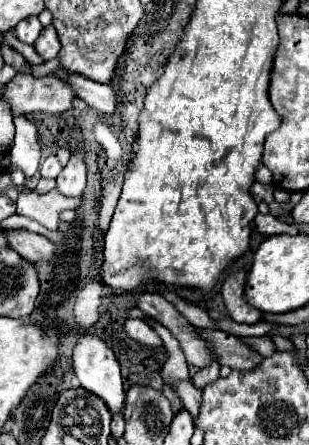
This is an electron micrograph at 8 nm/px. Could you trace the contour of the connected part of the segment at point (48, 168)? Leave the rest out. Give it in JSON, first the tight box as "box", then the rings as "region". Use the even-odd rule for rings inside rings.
{"box":[40,155,62,179],"region":[[[48,155],[42,161],[42,165],[40,165],[40,175],[42,177],[48,177],[48,179],[54,179],[60,171],[62,171],[62,165],[60,165],[60,161],[58,161],[56,155]]]}

